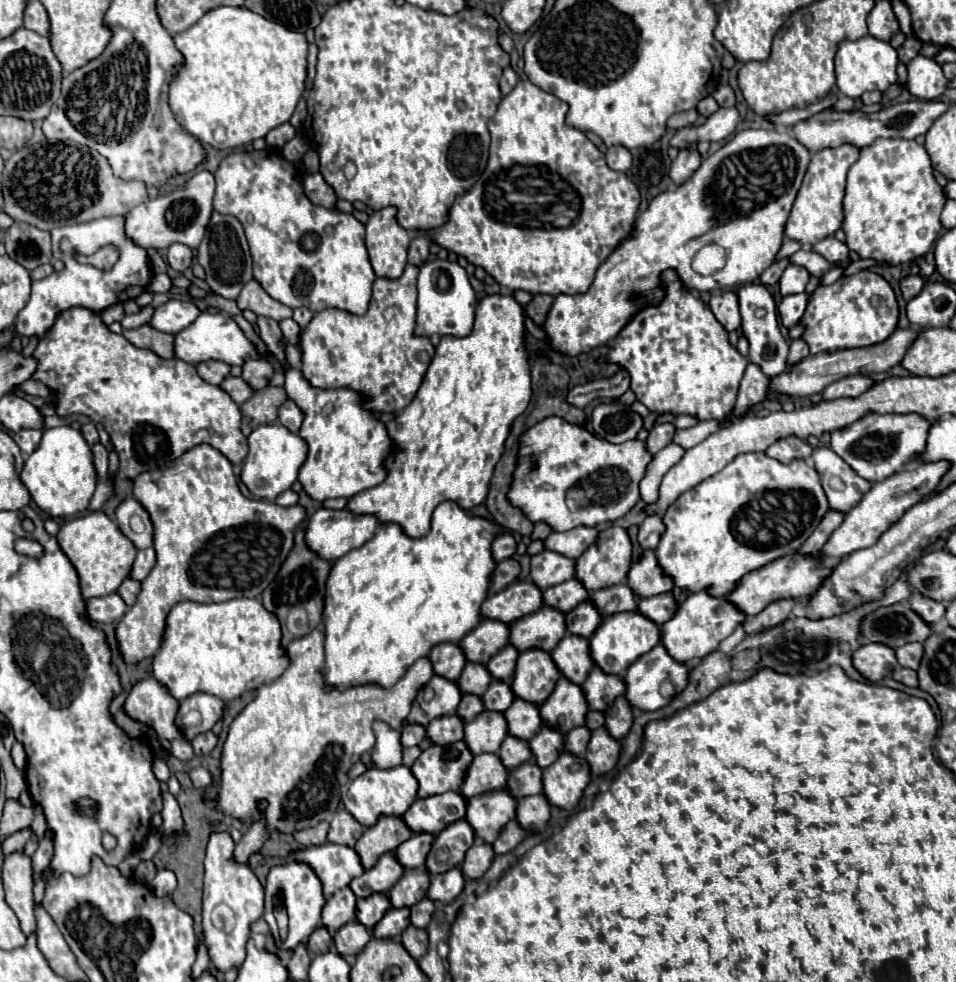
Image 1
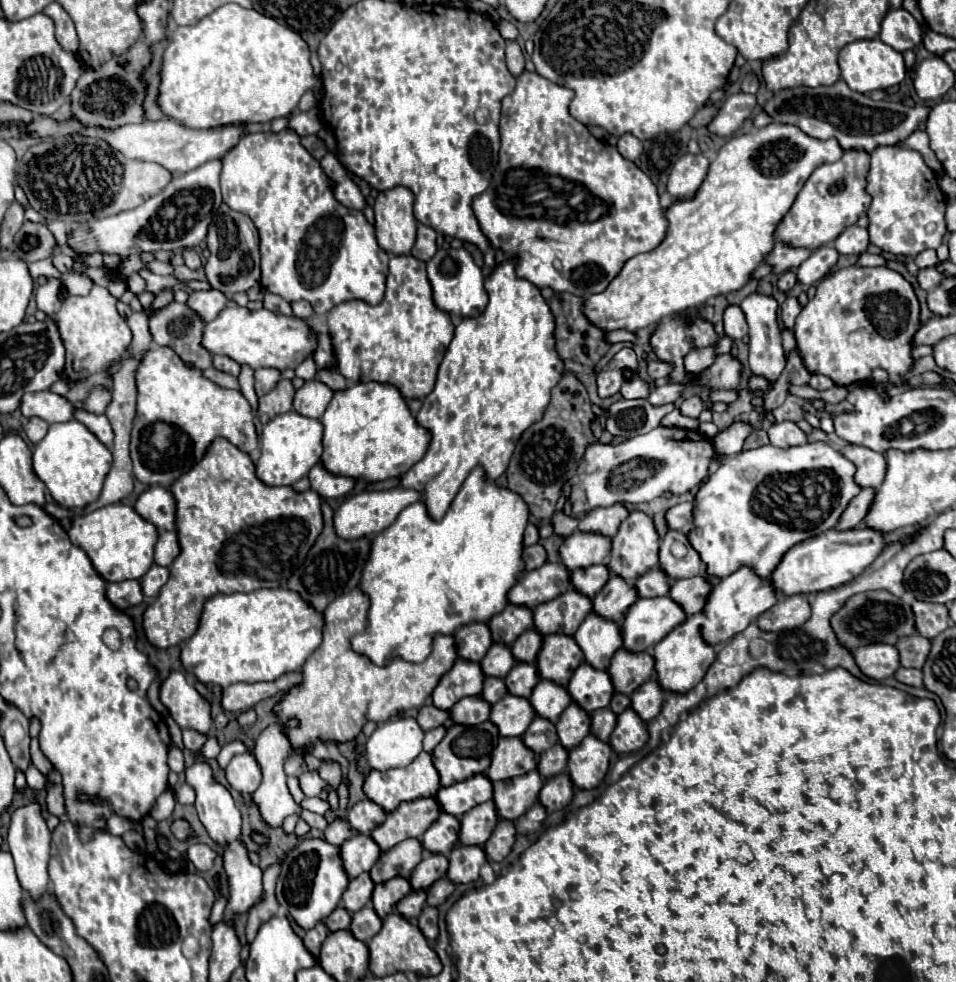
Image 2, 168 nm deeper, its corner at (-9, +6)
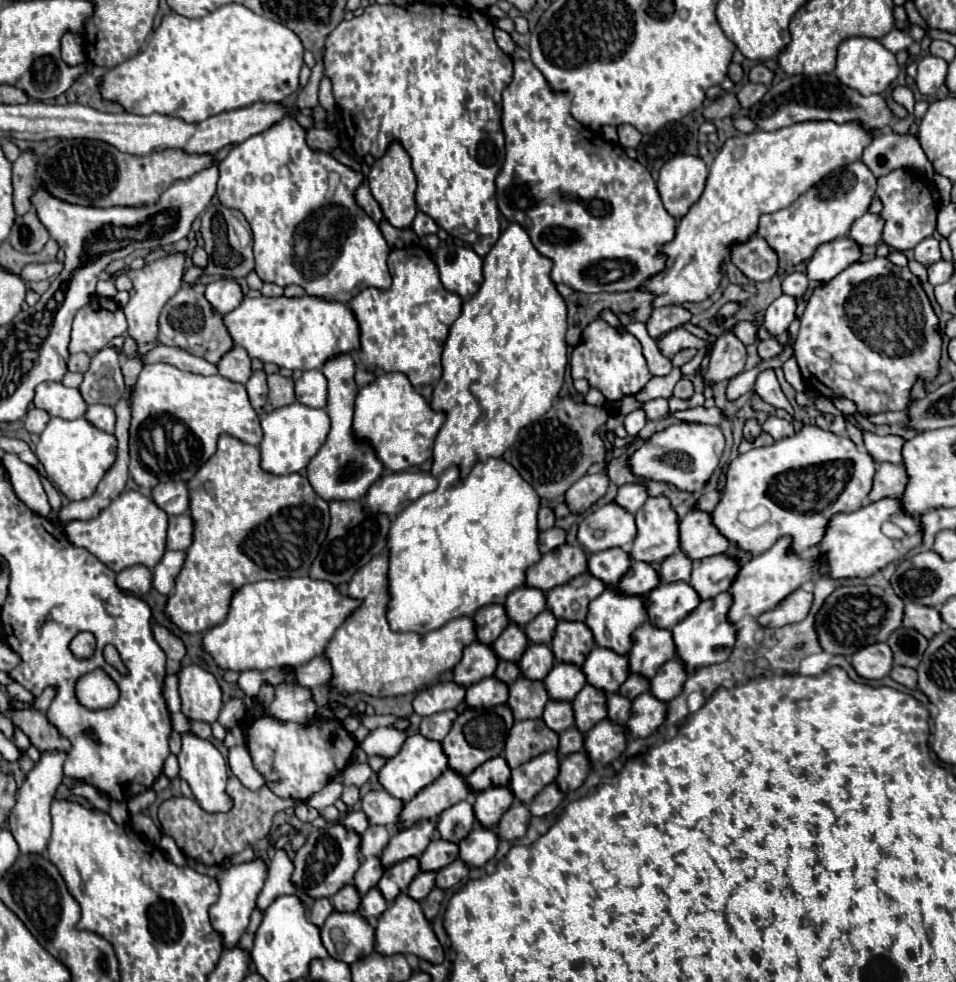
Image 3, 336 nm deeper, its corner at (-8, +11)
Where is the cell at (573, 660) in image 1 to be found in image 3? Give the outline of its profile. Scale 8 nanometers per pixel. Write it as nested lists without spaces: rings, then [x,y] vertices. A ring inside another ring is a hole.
[[[608,586],[596,600],[590,602],[590,612],[586,618],[586,624],[590,626],[594,640],[598,646],[606,646],[612,648],[618,654],[628,654],[632,648],[632,634],[634,630],[644,624],[648,620],[648,612],[646,612],[646,596],[630,596],[624,594],[620,590],[616,590],[616,586]]]

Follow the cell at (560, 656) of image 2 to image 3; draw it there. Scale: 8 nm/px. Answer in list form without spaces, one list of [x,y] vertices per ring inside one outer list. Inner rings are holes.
[[[568,620],[558,622],[554,640],[550,644],[558,662],[568,662],[576,666],[582,666],[588,652],[596,646],[592,630],[584,622]]]

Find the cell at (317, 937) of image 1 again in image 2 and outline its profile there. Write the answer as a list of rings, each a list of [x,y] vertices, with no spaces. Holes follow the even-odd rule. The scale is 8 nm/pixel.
[[[339,905],[327,919],[325,919],[325,925],[329,931],[347,931],[349,929],[349,923],[351,923],[351,915]]]

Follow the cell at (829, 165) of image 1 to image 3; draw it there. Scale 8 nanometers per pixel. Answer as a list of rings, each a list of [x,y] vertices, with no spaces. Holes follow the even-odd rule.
[[[858,160],[850,166],[830,172],[824,180],[820,180],[808,192],[804,192],[792,206],[772,214],[762,214],[756,236],[764,238],[776,252],[778,256],[776,274],[784,274],[786,266],[796,266],[808,260],[820,244],[846,236],[854,220],[858,220],[862,214],[868,212],[874,194],[876,194],[876,178]]]

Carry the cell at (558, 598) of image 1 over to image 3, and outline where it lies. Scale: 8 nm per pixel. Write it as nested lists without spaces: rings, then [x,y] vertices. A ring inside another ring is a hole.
[[[610,548],[598,554],[590,554],[588,572],[598,576],[604,584],[618,584],[618,580],[630,570],[632,558],[622,548]]]

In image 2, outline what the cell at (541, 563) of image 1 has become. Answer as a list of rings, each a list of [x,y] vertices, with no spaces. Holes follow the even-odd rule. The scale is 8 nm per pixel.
[[[575,531],[565,537],[559,547],[561,563],[569,571],[603,563],[607,559],[607,545],[611,545],[611,539],[607,537],[599,537],[597,533]]]

